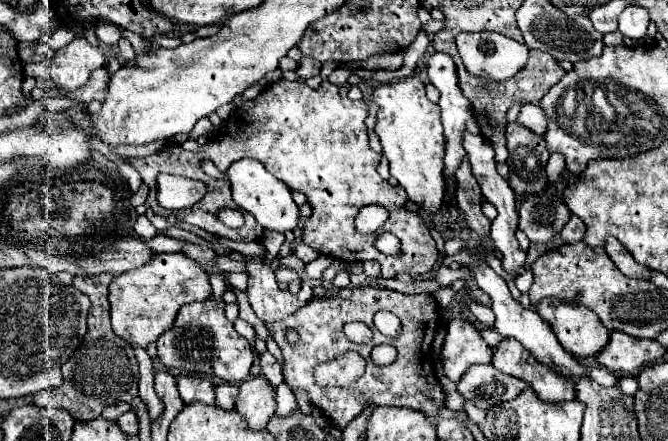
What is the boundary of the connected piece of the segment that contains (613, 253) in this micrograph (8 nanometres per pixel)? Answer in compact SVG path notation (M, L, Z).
M607 238L605 252L609 254L609 258L615 262L615 266L625 276L651 280L651 270L647 270L647 266L639 266L639 262L635 262L635 258L631 258L631 254L625 250L625 246L617 238Z

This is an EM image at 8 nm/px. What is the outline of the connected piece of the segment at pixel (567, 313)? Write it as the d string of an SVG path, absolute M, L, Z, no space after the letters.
M545 298L541 300L539 308L537 308L537 314L549 322L551 330L555 332L557 340L561 342L561 346L577 356L577 358L591 358L595 354L599 354L599 350L605 348L605 344L609 342L609 330L603 326L603 322L599 322L599 318L587 310L585 306L579 306L579 304L571 304L571 302L565 302L565 300L557 300L557 298Z

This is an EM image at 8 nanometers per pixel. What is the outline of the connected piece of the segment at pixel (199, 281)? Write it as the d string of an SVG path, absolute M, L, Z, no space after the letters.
M183 252L155 254L149 264L123 272L109 284L113 332L129 344L135 342L137 346L147 348L173 326L183 304L203 302L207 298L211 298L209 274L201 270L191 258L187 258Z

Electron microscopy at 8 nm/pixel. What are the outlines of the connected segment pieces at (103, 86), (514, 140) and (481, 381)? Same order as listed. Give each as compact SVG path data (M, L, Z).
M99 68L91 74L89 82L85 86L81 86L79 90L67 94L71 98L77 98L77 100L83 100L83 102L91 102L91 100L97 100L97 102L103 102L105 96L107 96L107 80L111 80L109 72L105 68Z
M511 122L511 124L507 124L507 150L509 150L507 166L511 170L507 180L513 186L515 194L537 194L537 192L543 192L543 188L547 186L545 164L547 164L547 158L549 158L545 138L537 136L533 130L527 130L527 128L519 126L517 122Z
M491 364L471 366L457 384L463 398L473 400L481 410L489 410L499 402L509 402L527 390L527 382L495 370Z

